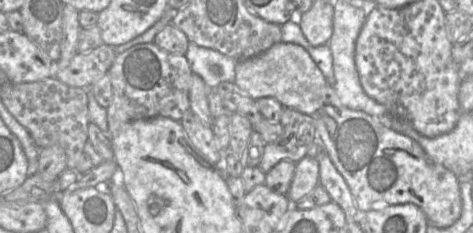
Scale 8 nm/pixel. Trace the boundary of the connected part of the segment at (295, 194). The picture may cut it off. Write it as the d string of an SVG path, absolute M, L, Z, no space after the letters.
M306 156L296 163L287 197L293 204L308 196L319 185L319 164L314 157Z

